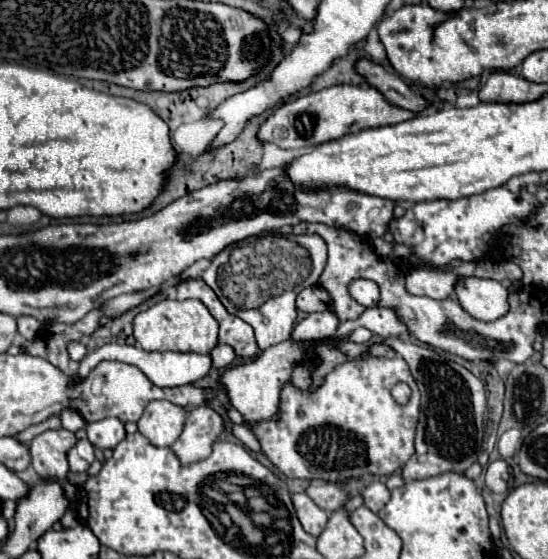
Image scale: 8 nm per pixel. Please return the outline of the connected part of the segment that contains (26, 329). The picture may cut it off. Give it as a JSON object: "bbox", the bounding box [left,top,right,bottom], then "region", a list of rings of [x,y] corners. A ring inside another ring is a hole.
{"bbox":[17,316,41,340],"region":[[[19,316],[17,318],[17,328],[19,328],[19,334],[25,338],[25,340],[31,340],[39,334],[39,328],[41,328],[41,322],[31,318],[31,316]]]}

